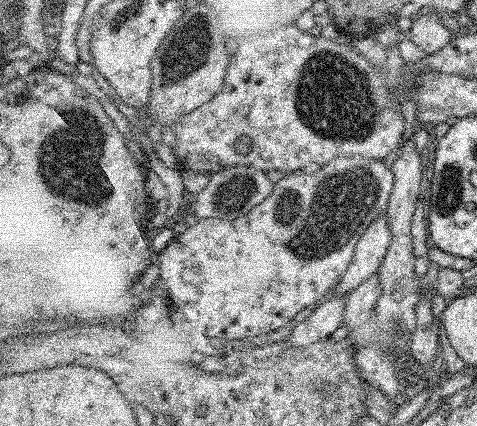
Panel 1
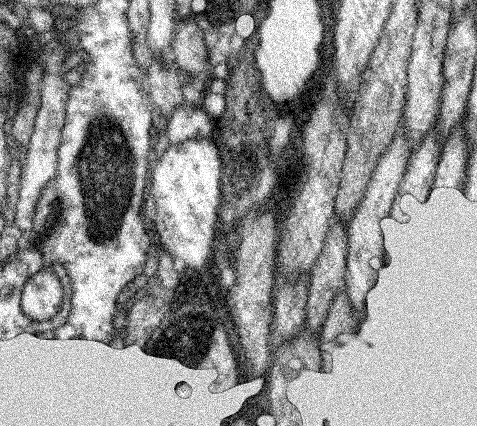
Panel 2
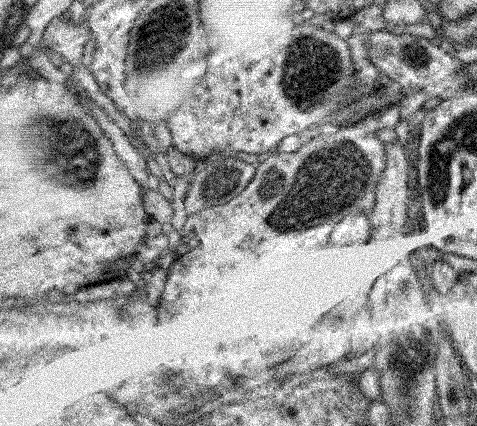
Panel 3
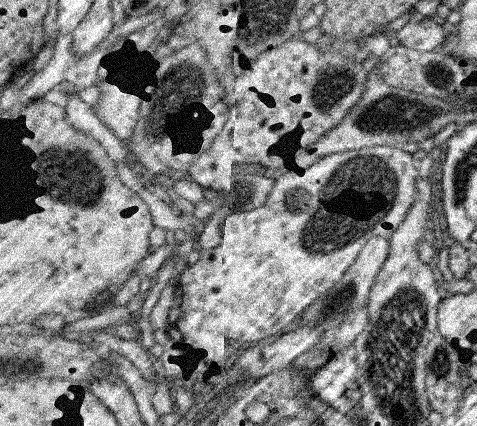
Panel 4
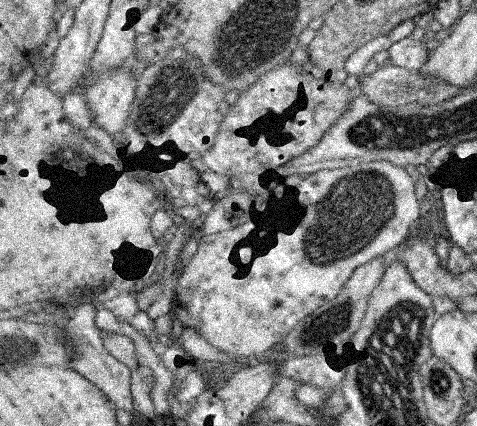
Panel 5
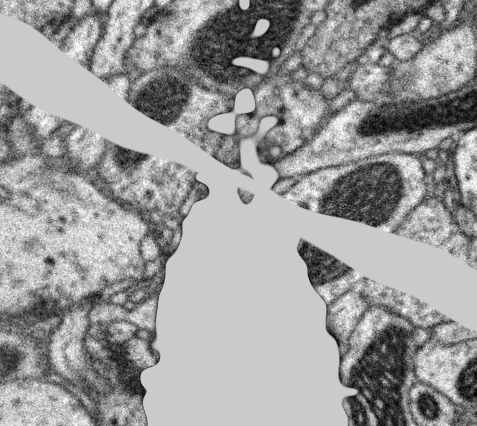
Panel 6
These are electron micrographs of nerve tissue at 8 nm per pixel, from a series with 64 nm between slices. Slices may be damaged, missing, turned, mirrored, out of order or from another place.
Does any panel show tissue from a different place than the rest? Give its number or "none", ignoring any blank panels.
2

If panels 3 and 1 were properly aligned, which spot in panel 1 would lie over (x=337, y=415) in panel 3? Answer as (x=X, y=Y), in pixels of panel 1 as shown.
(x=318, y=400)

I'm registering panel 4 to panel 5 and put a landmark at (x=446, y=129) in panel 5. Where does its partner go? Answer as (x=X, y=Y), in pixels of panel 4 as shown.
(x=448, y=115)

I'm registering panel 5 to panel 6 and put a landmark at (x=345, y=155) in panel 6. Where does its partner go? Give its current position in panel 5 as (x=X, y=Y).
(x=343, y=159)

